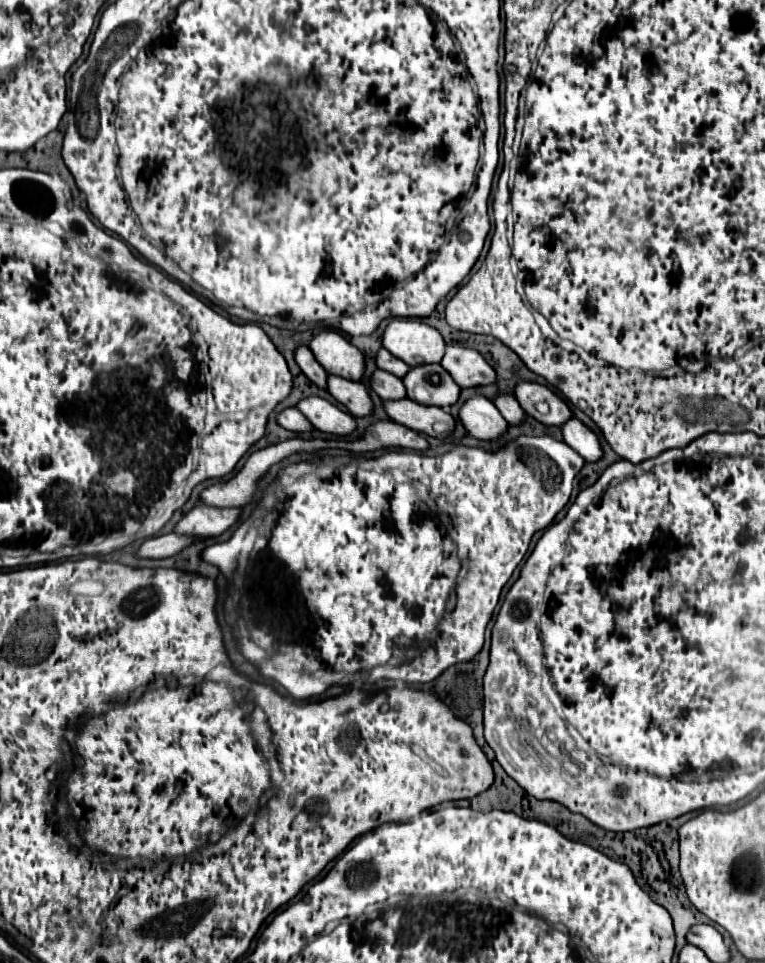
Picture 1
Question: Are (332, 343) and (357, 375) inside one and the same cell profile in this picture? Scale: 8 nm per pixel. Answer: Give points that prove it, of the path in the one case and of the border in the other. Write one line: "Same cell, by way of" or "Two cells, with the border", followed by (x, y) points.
Same cell, by way of (346, 358)

